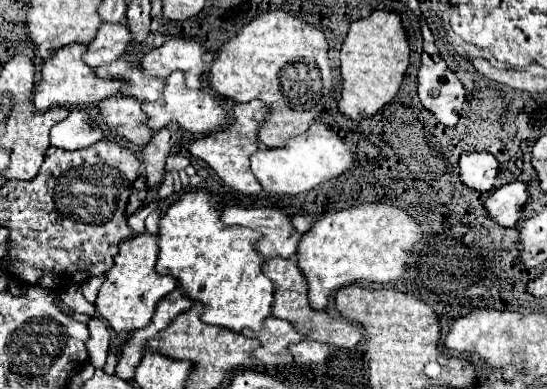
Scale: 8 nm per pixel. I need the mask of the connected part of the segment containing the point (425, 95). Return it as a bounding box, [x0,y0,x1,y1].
[417,20,465,126]

